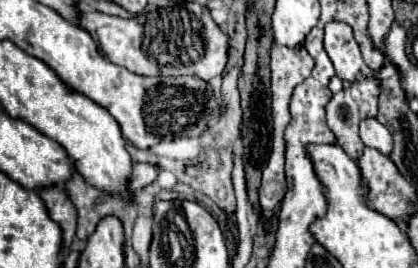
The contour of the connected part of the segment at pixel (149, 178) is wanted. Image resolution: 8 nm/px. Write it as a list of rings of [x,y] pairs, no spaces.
[[[135,163],[133,171],[131,171],[131,177],[129,177],[129,185],[127,185],[129,193],[135,193],[135,191],[147,187],[149,183],[153,183],[155,177],[157,177],[157,173],[159,173],[159,167],[155,167],[155,165]]]

